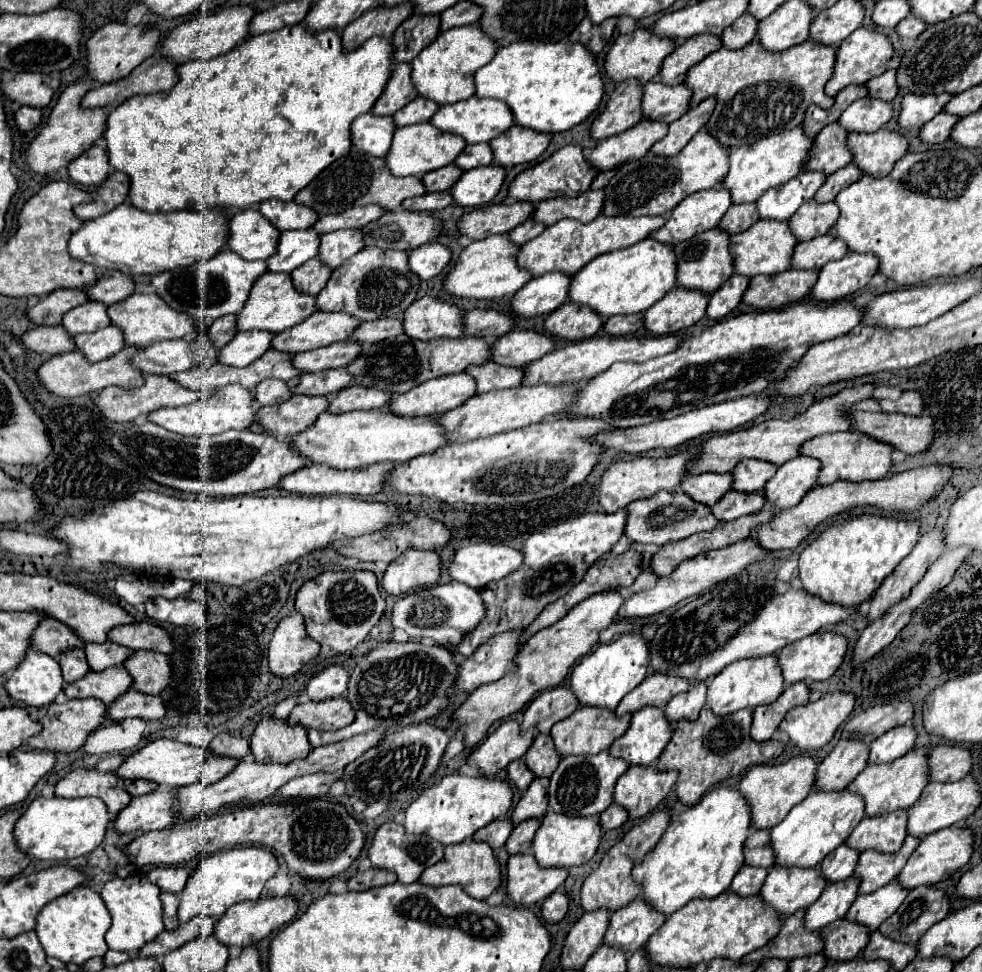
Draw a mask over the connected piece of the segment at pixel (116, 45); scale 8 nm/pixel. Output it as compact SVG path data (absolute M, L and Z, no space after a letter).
M110 22L104 28L100 28L86 44L88 52L88 74L92 80L104 84L114 82L124 76L128 76L138 64L142 64L148 56L152 56L160 46L160 30L156 28L142 28L142 26L130 26L124 22Z

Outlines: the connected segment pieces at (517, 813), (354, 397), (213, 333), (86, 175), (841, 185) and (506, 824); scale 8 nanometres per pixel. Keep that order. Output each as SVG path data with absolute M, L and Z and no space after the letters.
M534 778L512 812L512 822L520 824L528 818L540 818L548 808L548 778Z
M350 386L330 398L330 412L386 408L390 400L392 392L380 392L376 388L364 388L364 386Z
M236 314L234 316L222 316L220 320L214 320L214 324L206 332L214 340L216 348L224 348L224 344L228 344L232 340L232 336L238 332L236 330Z
M94 145L78 156L70 166L70 176L84 186L100 186L104 178L110 176L110 164L108 164L108 150L106 146Z
M850 162L848 166L840 168L840 170L836 170L834 174L828 176L826 184L818 190L818 194L814 196L814 200L818 200L818 202L832 202L834 196L836 196L840 190L848 188L848 184L852 184L852 182L856 182L856 180L860 180L860 178L862 178L860 168L856 168L856 162Z
M494 820L488 826L484 826L482 830L478 830L474 834L474 840L482 840L482 842L490 844L494 850L498 850L506 844L512 830L514 830L514 824L510 820Z

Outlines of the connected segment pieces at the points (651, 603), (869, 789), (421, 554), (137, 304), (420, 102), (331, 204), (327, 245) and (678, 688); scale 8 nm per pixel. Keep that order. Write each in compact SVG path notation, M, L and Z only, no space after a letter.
M744 540L744 542L736 542L728 548L718 548L718 550L712 550L712 552L704 552L700 556L694 556L692 560L686 560L684 564L680 564L672 576L664 576L664 578L658 578L656 586L650 588L650 590L642 590L642 592L636 592L632 594L626 602L624 602L624 608L620 608L618 612L618 618L642 618L642 616L650 616L650 614L658 614L658 612L664 612L668 610L670 606L678 604L680 600L688 598L688 596L694 596L694 594L700 594L702 590L726 580L726 578L732 578L736 574L740 574L750 562L756 562L760 558L764 558L768 552L764 548L760 548L756 542L752 540Z
M922 746L922 748L912 748L908 754L888 764L874 764L874 766L868 764L848 788L850 792L860 792L864 796L868 816L878 816L878 814L892 812L898 808L910 808L922 794L924 786L930 782L928 780L928 752L930 748Z
M426 550L402 552L384 572L384 590L400 596L418 586L430 586L440 578L440 556Z
M132 294L130 298L116 302L108 308L110 320L114 326L122 328L126 344L128 346L148 346L160 340L192 338L198 332L198 324L194 320L190 320L190 316L184 316L184 312L172 312L172 308L168 308L168 304L164 304L164 300L160 300L160 296L156 294Z
M418 96L416 100L412 100L410 104L406 104L406 108L398 110L394 114L394 120L398 126L408 126L408 124L418 124L418 122L428 122L436 110L440 108L440 104L426 100L424 96Z
M352 150L350 154L330 164L324 172L320 172L310 186L306 186L296 194L294 200L298 204L312 206L318 214L338 214L342 210L364 206L364 204L380 204L386 210L396 210L402 206L402 200L416 198L422 194L426 194L422 178L416 178L416 176L396 178L388 172L384 158L376 158L376 156L368 156L364 152Z
M336 230L322 234L318 258L326 262L330 268L338 268L344 260L354 256L364 248L364 238L360 230Z
M650 674L642 684L638 684L624 700L618 704L616 714L636 712L644 706L660 706L668 704L670 698L674 698L680 692L686 692L690 688L690 682L676 676L664 676L664 674Z

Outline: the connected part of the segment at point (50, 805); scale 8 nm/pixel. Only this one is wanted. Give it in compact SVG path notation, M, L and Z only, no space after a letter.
M38 796L16 824L16 842L36 860L70 860L90 854L100 846L110 824L110 814L100 798L44 798Z

